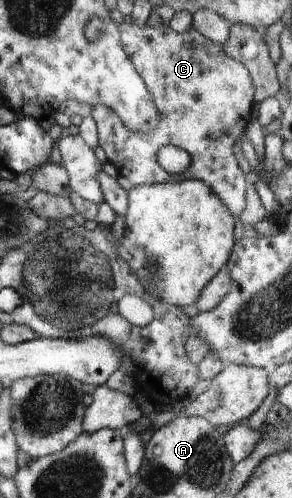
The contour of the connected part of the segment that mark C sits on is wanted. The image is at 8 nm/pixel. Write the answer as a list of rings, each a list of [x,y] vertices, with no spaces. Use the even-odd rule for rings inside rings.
[[[123,21],[121,40],[136,71],[152,93],[160,124],[155,131],[141,134],[130,132],[121,121],[121,128],[125,128],[129,136],[137,136],[135,142],[121,142],[125,136],[117,132],[117,120],[109,120],[113,132],[107,132],[107,112],[113,112],[113,109],[106,105],[94,106],[91,117],[97,126],[98,145],[105,151],[108,162],[134,187],[185,179],[201,180],[227,206],[228,212],[239,218],[245,210],[247,186],[233,156],[233,142],[251,121],[254,85],[248,67],[233,60],[221,44],[213,44],[193,25],[185,32],[175,32],[170,25],[155,28]],[[169,145],[182,148],[191,155],[189,168],[180,175],[165,172],[157,160],[159,148]]]

